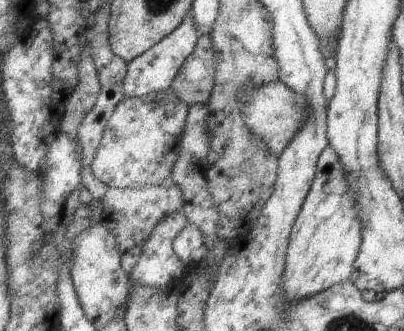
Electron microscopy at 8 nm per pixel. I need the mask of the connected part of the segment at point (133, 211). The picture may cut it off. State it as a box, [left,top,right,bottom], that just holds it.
[100,180,185,274]

